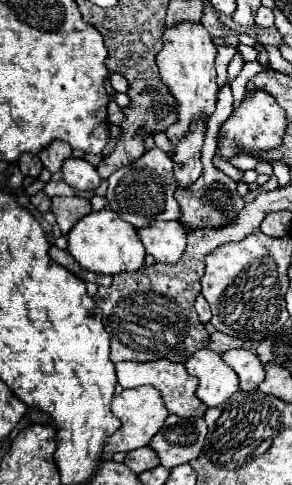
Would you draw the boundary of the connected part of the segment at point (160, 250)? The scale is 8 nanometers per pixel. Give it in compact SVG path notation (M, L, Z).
M152 221L136 233L146 253L150 253L158 263L176 263L184 253L186 231L180 221Z

